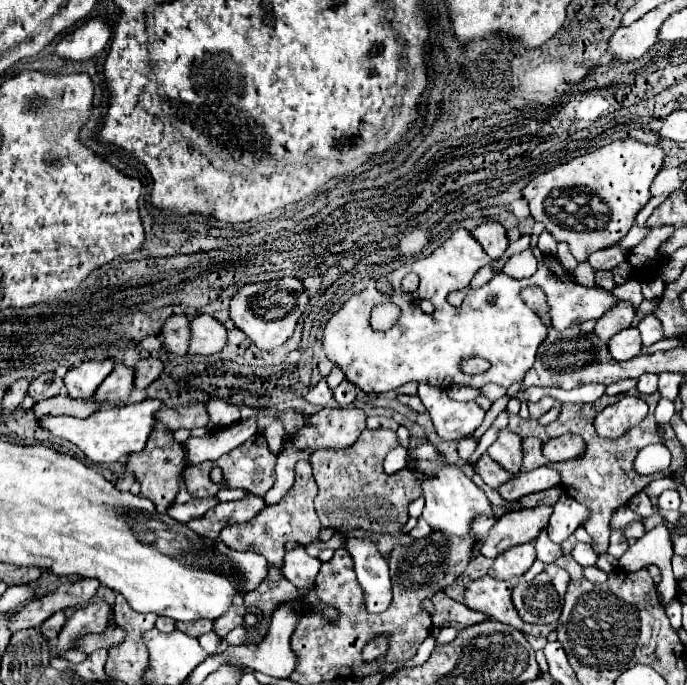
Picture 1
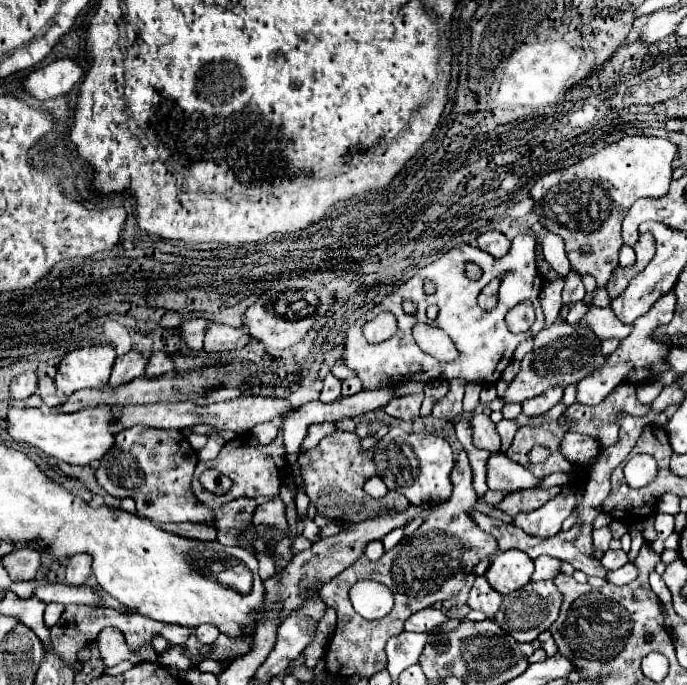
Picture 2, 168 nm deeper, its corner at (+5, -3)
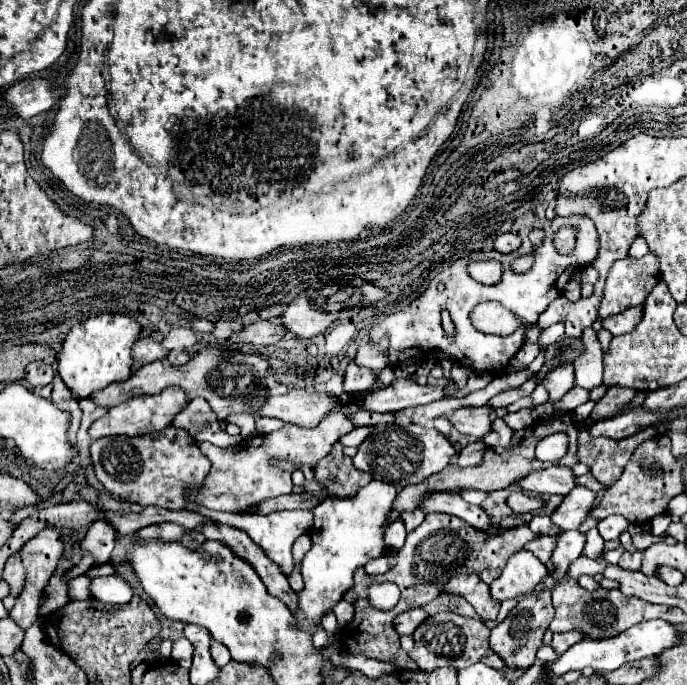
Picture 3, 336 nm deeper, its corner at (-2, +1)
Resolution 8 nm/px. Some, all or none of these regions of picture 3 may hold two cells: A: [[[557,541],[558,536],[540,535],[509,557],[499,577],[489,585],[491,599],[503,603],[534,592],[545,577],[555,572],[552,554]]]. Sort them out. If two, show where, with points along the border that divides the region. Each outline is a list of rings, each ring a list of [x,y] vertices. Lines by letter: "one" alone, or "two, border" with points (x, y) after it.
A: two, border (524, 550), (526, 549), (531, 552), (546, 567), (548, 574)

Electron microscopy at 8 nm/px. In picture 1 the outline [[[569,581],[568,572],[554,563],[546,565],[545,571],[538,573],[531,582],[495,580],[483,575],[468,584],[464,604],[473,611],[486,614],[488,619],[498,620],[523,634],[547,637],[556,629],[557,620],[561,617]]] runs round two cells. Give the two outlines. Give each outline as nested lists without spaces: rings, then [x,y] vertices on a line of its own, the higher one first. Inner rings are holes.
[[[551,563],[531,582],[515,580],[512,602],[526,624],[556,625],[563,611],[570,577],[564,568]]]
[[[483,575],[468,584],[468,588],[464,595],[464,604],[473,611],[486,614],[488,619],[498,620],[509,627],[523,632],[523,634],[529,634],[534,637],[549,636],[549,634],[556,629],[556,625],[526,624],[526,622],[521,620],[512,602],[512,587],[513,582],[495,580],[495,578],[491,576]]]

